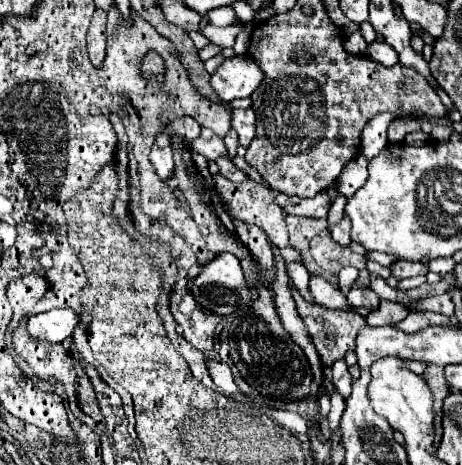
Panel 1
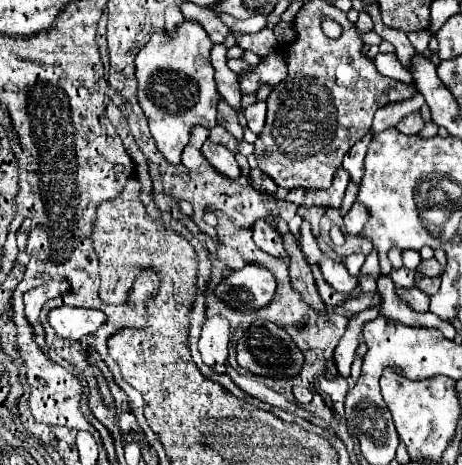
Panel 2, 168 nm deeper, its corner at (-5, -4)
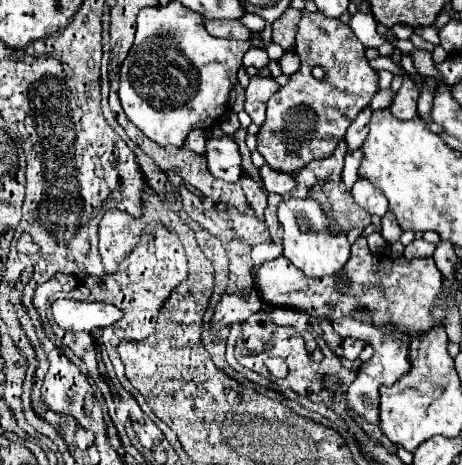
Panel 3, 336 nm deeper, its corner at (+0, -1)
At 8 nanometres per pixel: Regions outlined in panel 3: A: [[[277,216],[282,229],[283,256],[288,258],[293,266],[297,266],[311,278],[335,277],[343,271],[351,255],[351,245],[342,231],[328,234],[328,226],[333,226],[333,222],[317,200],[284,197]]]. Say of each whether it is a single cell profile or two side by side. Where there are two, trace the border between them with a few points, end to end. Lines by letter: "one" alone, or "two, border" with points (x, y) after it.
A: one

